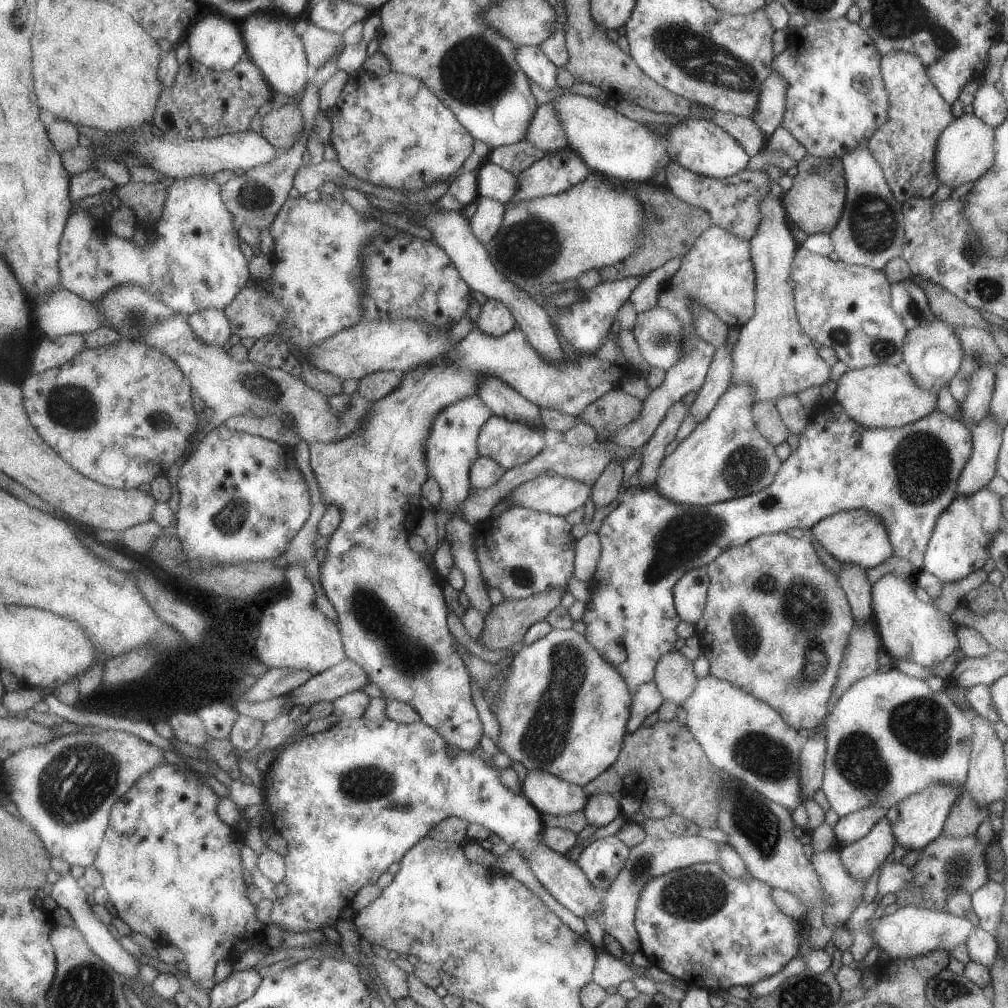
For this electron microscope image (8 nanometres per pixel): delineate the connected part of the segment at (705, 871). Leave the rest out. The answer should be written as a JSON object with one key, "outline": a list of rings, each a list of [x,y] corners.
{"outline":[[[696,863],[650,879],[639,894],[636,912],[641,951],[651,964],[688,985],[709,991],[727,991],[736,985],[750,987],[782,970],[802,952],[805,924],[786,916],[774,904],[769,884],[754,877],[733,879],[719,863]]]}

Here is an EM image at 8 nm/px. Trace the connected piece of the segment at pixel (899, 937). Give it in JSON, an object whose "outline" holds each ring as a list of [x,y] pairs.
{"outline":[[[899,907],[894,914],[882,916],[873,926],[873,935],[879,948],[883,948],[892,960],[907,959],[927,955],[936,951],[946,951],[950,958],[958,945],[966,945],[976,927],[966,917],[962,918],[947,910],[935,911],[922,907]]]}

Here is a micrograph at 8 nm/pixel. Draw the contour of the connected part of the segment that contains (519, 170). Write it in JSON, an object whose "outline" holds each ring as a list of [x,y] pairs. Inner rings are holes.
{"outline":[[[524,139],[519,143],[493,149],[489,160],[514,173],[517,177],[532,168],[539,160],[546,158],[548,153],[538,148],[533,142]]]}

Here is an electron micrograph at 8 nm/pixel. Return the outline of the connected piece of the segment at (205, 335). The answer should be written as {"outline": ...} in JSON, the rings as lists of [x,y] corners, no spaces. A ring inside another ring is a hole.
{"outline":[[[206,309],[188,319],[200,340],[209,345],[223,347],[235,333],[231,317],[222,309]]]}

